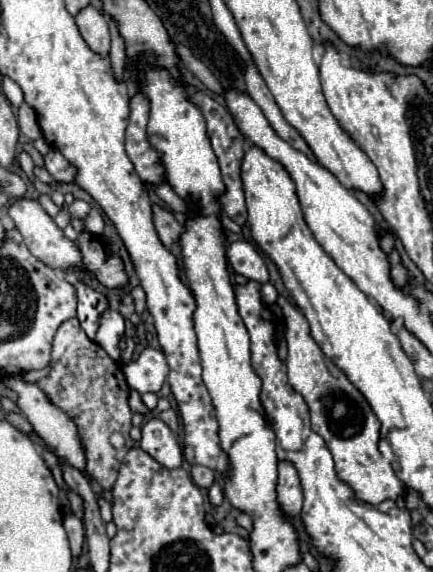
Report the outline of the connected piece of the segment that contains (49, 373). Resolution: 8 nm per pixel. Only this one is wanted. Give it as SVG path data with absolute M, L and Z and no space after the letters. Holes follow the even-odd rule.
M77 318L65 320L53 338L53 358L49 368L33 370L29 374L21 376L25 382L39 386L51 404L61 408L77 426L77 434L83 444L87 466L85 470L93 480L99 482L101 488L111 488L117 480L119 466L123 462L123 456L133 446L133 440L129 436L131 428L131 416L127 398L129 398L129 386L125 382L125 374L121 366L97 344L93 344L85 332L81 330ZM113 432L121 432L125 436L125 446L121 450L115 450L109 442L109 436Z

